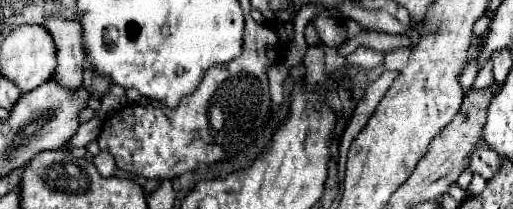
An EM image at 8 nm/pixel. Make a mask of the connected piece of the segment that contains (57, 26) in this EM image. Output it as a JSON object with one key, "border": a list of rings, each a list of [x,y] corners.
{"border":[[[49,16],[45,28],[53,36],[57,48],[57,68],[51,76],[59,86],[75,92],[83,86],[83,48],[81,48],[81,26],[73,20]]]}

